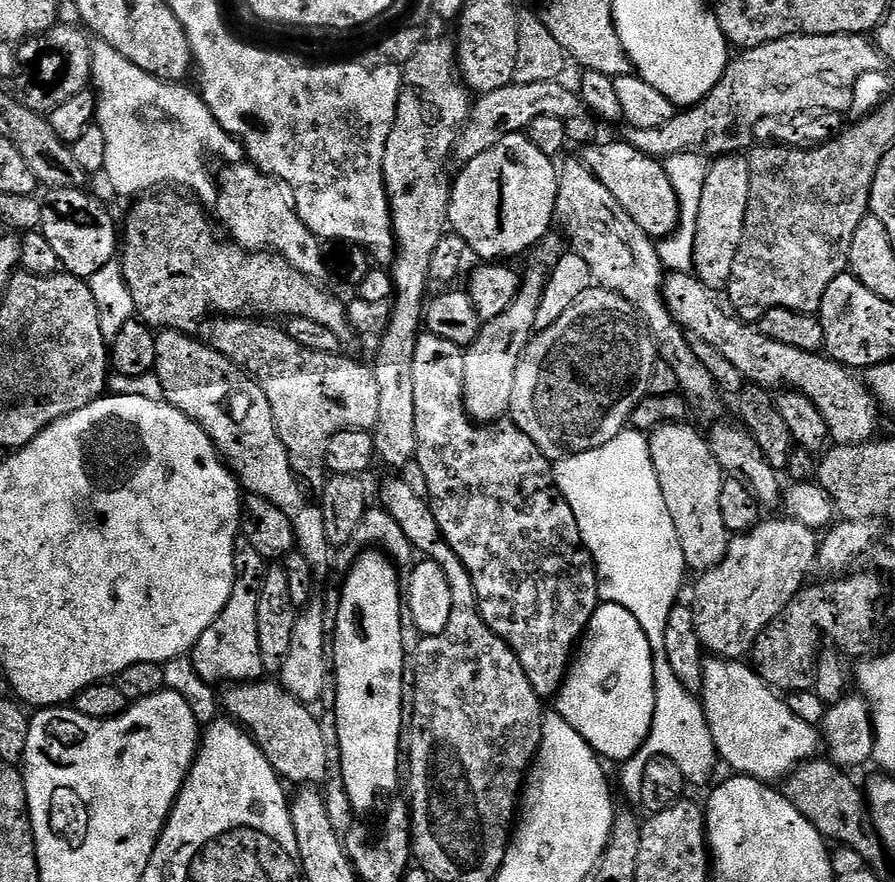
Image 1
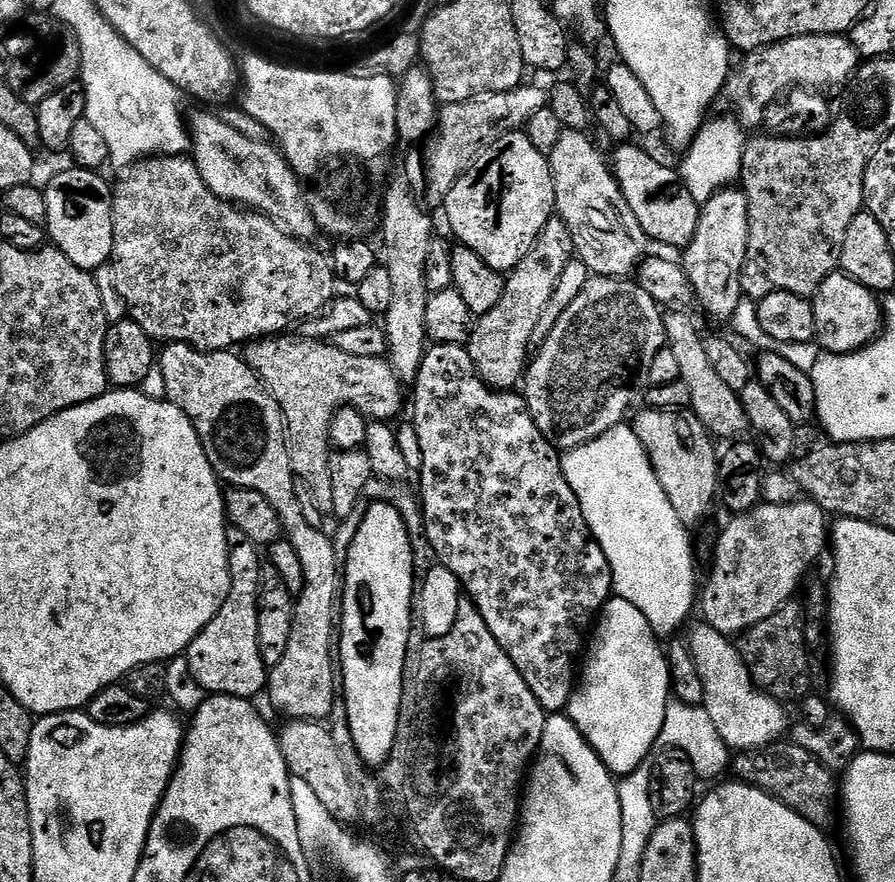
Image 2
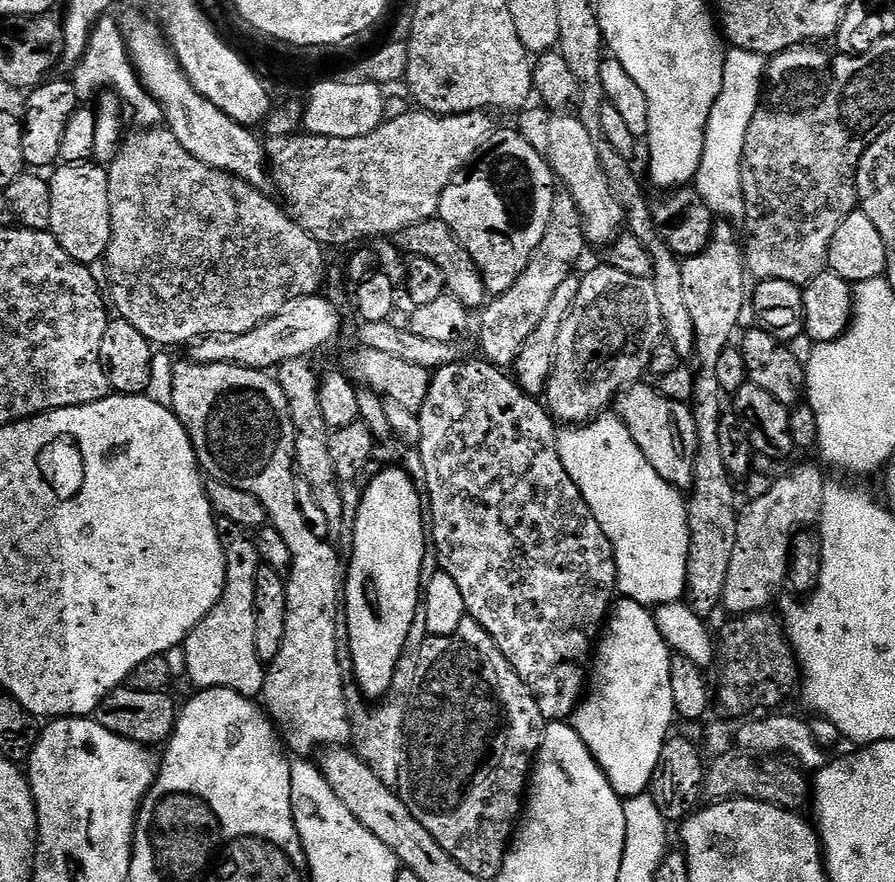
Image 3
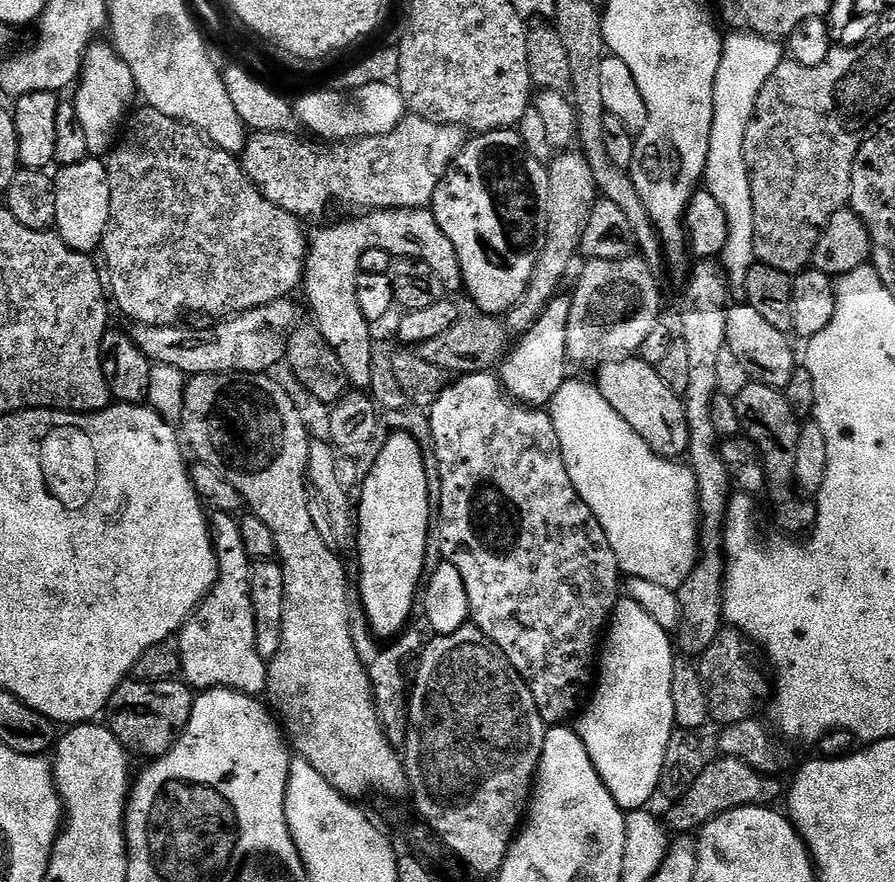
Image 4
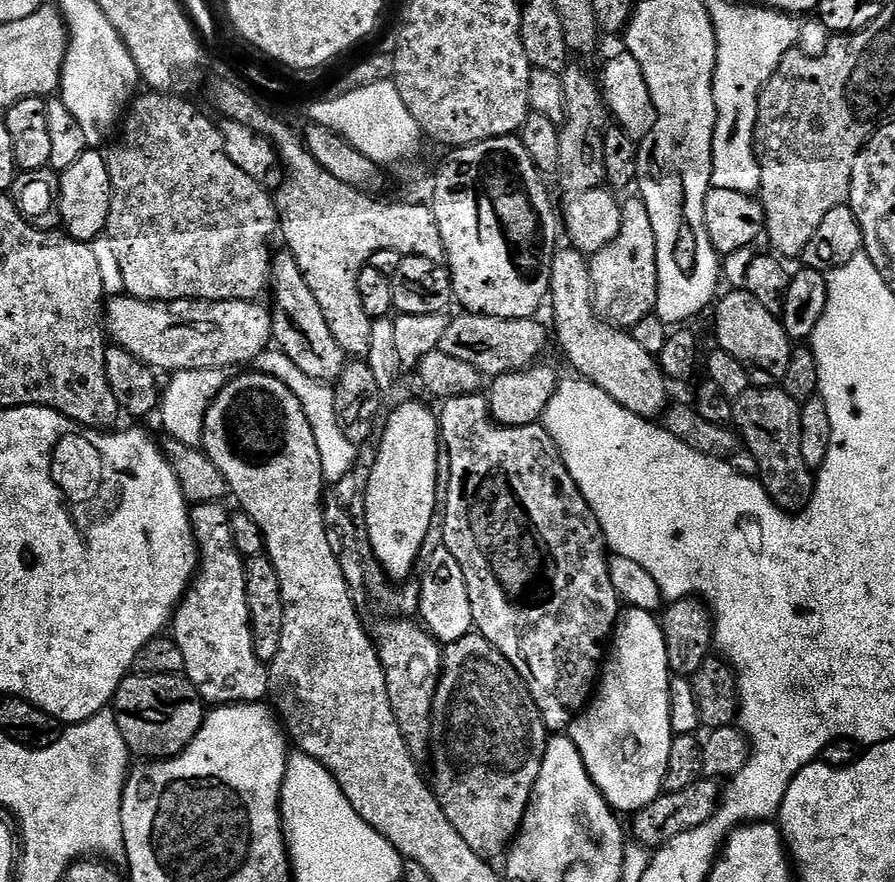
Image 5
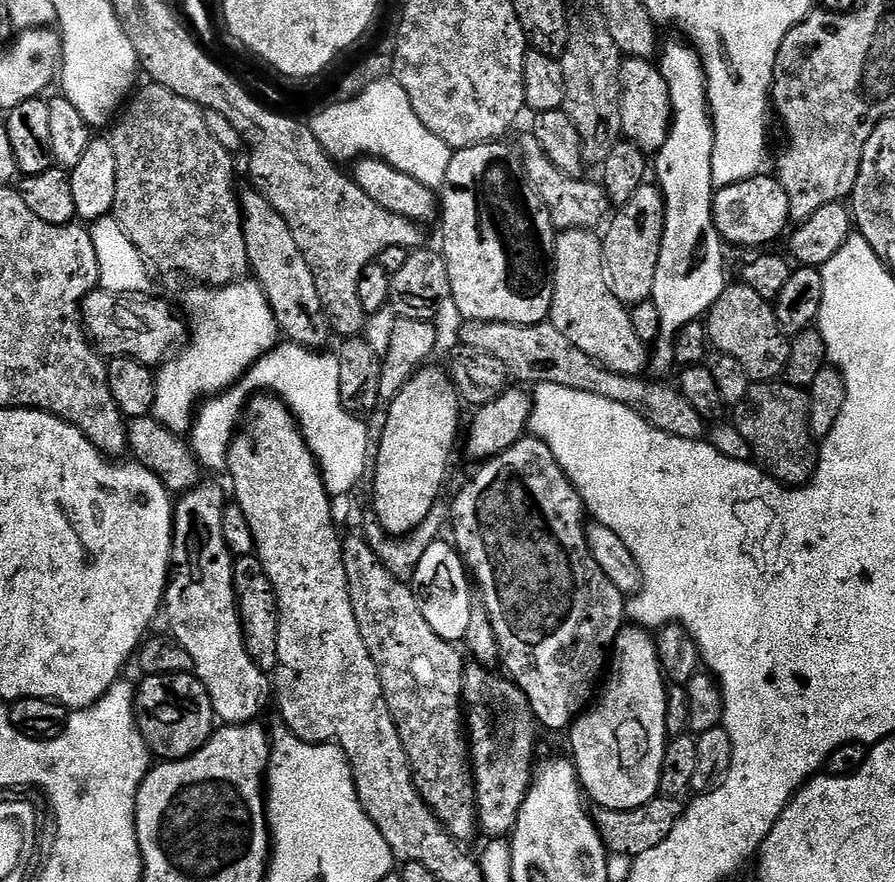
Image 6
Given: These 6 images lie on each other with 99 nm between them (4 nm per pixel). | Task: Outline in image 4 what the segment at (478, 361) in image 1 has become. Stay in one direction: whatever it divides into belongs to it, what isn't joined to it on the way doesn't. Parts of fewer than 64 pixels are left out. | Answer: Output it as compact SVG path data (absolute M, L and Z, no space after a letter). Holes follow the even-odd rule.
M561 151L547 165L547 170L550 178L550 194L546 242L542 246L542 254L538 258L538 266L528 283L526 294L506 314L506 327L512 334L528 332L530 326L538 322L548 303L561 291L560 283L567 278L572 263L578 260L582 234L586 230L586 222L590 222L590 214L598 199L594 170L590 168L590 162L583 151Z

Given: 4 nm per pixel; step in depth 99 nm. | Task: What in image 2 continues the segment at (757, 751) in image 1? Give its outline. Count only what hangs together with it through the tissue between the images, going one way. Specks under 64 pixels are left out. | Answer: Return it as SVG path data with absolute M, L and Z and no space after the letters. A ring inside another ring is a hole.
M697 622L686 637L686 643L694 658L694 666L698 666L698 678L702 678L702 707L710 714L722 742L729 749L737 753L755 752L777 743L783 737L780 735L789 731L785 705L756 687L750 678L750 670L746 670L742 662L739 647L729 637L708 624Z

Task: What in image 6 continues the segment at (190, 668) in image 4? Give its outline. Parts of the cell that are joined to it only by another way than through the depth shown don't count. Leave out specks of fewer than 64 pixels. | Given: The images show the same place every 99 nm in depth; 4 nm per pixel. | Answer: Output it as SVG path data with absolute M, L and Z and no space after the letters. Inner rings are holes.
M201 482L197 488L183 493L172 509L172 566L168 573L168 588L164 592L163 611L168 612L172 639L178 641L190 654L192 672L204 683L212 699L217 717L225 725L250 724L259 721L268 700L273 699L274 684L269 673L260 669L250 658L240 629L240 615L234 594L234 557L222 538L222 514L226 507L226 488L220 484Z

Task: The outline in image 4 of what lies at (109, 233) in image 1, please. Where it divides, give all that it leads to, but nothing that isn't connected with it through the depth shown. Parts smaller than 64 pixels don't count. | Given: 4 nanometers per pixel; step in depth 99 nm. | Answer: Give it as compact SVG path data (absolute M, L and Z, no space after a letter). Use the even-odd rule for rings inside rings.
M89 158L78 162L77 164L65 164L59 169L60 173L55 173L54 179L56 182L56 197L58 198L58 214L56 215L55 231L66 242L66 246L70 246L75 252L83 252L85 254L92 254L103 245L104 235L106 234L106 226L110 222L110 178L108 177L108 166L103 159Z

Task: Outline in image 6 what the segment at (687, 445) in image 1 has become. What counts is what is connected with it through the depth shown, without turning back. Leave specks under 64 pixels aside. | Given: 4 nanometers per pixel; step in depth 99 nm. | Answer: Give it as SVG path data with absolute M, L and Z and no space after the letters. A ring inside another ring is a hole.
M569 228L561 231L556 237L556 258L554 261L554 298L550 323L570 338L582 354L586 354L594 362L606 366L606 370L614 370L623 376L640 376L643 368L650 364L650 348L638 338L634 331L631 311L614 294L608 285L604 273L604 242L595 231L587 228Z

